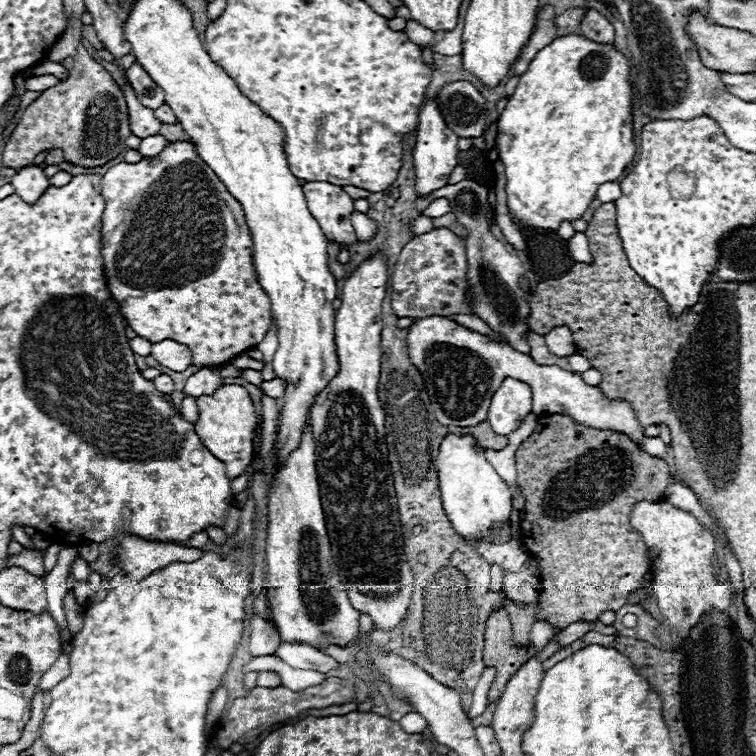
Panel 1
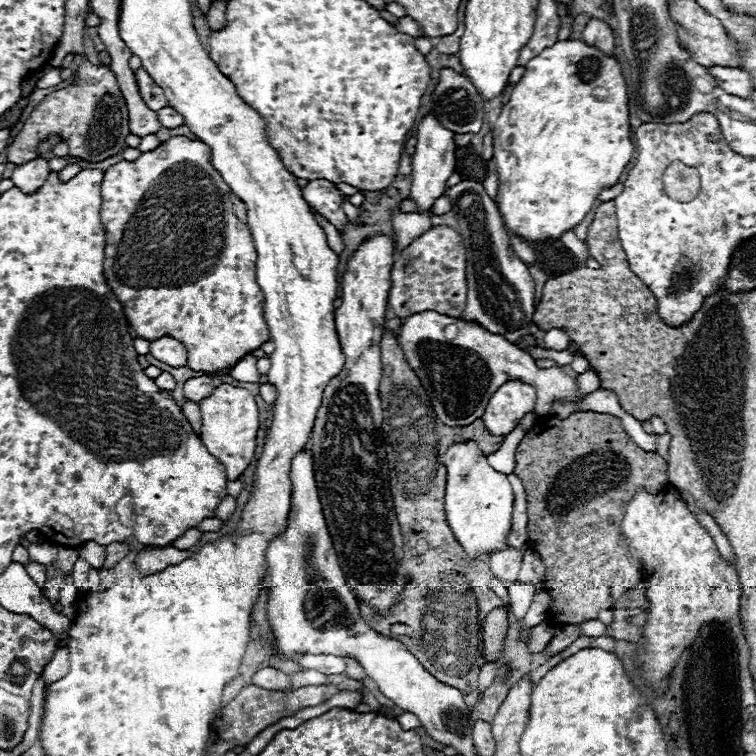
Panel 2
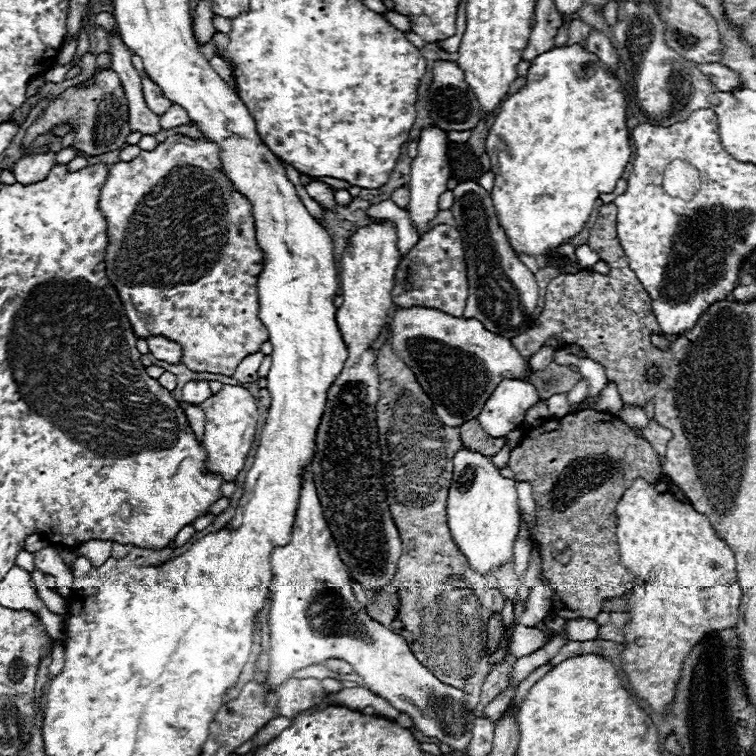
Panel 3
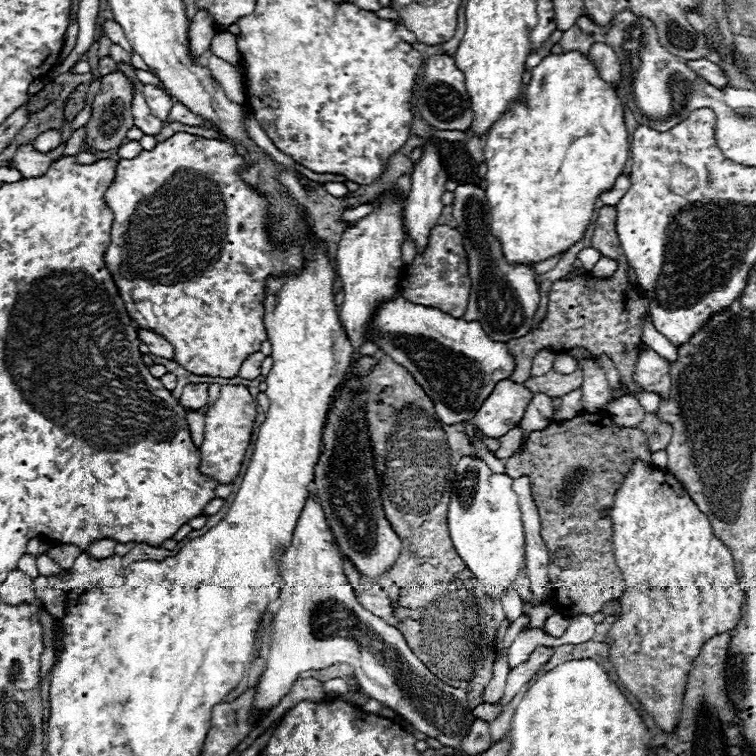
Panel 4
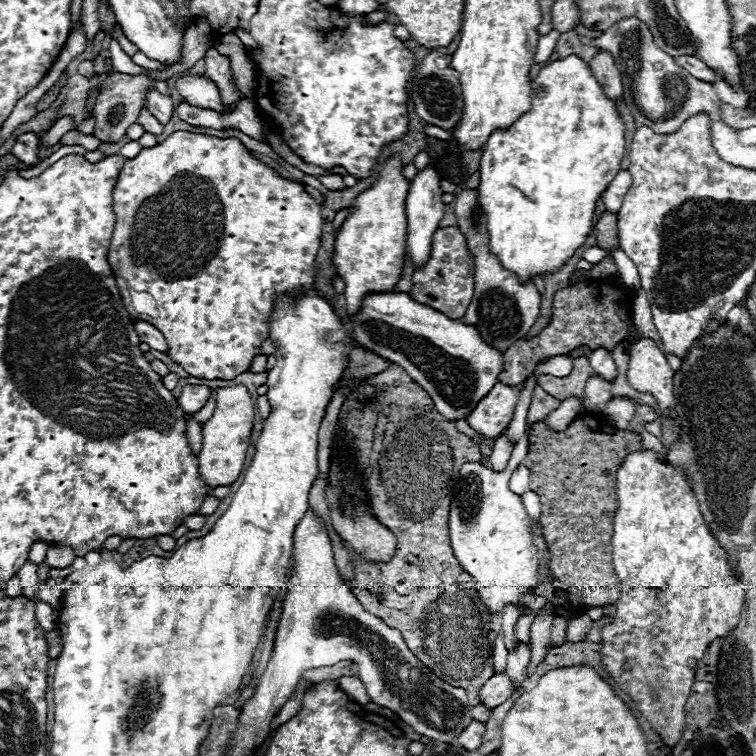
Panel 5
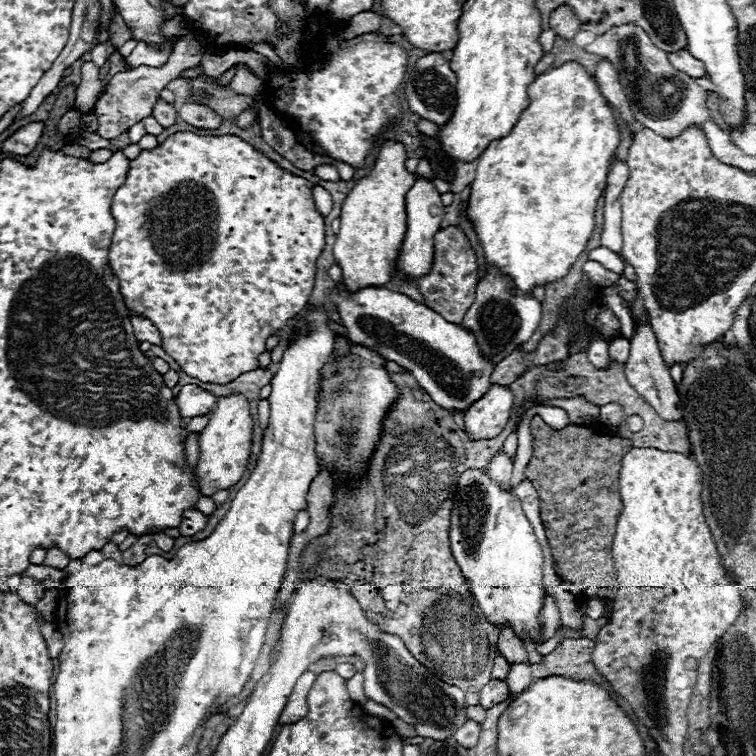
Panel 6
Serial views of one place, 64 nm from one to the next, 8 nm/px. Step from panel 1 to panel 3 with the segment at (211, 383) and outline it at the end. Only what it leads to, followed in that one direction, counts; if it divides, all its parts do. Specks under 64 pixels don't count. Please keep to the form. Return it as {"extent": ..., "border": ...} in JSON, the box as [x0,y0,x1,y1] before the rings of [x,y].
{"extent":[182,380,210,404],"border":[[[190,380],[188,384],[184,384],[182,388],[182,402],[188,404],[202,404],[206,398],[210,398],[210,386],[208,380]]]}

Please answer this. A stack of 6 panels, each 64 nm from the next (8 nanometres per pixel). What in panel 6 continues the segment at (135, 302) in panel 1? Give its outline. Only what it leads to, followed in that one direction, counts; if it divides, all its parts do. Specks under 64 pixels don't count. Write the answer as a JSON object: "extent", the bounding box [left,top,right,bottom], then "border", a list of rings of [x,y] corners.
{"extent":[108,132,326,384],"border":[[[176,132],[168,136],[162,144],[158,144],[154,150],[142,150],[138,158],[130,160],[126,180],[116,190],[112,200],[112,216],[116,220],[116,230],[112,236],[108,262],[112,272],[118,278],[120,294],[124,296],[124,304],[128,306],[128,310],[134,310],[132,302],[136,296],[144,300],[146,310],[142,316],[154,322],[154,326],[162,334],[162,344],[164,344],[162,348],[170,358],[174,358],[180,364],[180,368],[190,378],[198,378],[202,382],[226,384],[236,380],[240,374],[248,370],[256,370],[258,356],[266,350],[264,348],[266,340],[274,336],[284,326],[286,320],[300,314],[308,304],[314,286],[316,258],[320,256],[326,238],[324,216],[316,210],[310,192],[312,186],[314,186],[312,182],[278,168],[276,162],[268,160],[264,154],[260,154],[256,148],[252,148],[248,142],[240,140],[238,136],[198,136],[194,132]]]}

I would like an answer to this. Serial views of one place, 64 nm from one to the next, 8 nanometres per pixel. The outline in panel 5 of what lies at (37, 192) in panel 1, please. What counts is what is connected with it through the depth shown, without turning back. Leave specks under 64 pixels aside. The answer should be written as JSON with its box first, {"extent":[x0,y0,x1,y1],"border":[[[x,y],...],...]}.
{"extent":[12,134,40,168],"border":[[[22,134],[22,136],[16,140],[16,144],[14,144],[14,148],[12,148],[12,154],[14,154],[22,164],[34,168],[34,166],[40,162],[40,158],[38,158],[38,136],[36,136],[36,134]]]}

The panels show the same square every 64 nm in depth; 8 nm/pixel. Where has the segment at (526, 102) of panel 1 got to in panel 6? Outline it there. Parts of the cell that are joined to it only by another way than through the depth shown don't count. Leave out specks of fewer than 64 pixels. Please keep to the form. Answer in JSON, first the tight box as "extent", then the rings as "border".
{"extent":[468,62,620,290],"border":[[[566,62],[536,76],[530,84],[530,106],[512,132],[492,140],[478,158],[468,214],[476,220],[476,234],[488,264],[512,276],[520,290],[560,280],[584,252],[594,230],[594,210],[608,186],[612,156],[620,146],[620,128],[596,80],[578,62]]]}

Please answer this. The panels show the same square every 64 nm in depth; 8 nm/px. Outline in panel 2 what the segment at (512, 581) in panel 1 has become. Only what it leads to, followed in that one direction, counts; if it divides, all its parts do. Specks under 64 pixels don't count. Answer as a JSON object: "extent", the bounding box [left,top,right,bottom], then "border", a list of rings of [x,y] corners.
{"extent":[508,586,534,616],"border":[[[508,586],[508,598],[510,598],[510,608],[514,612],[520,612],[520,616],[526,612],[526,608],[534,600],[534,586]]]}

